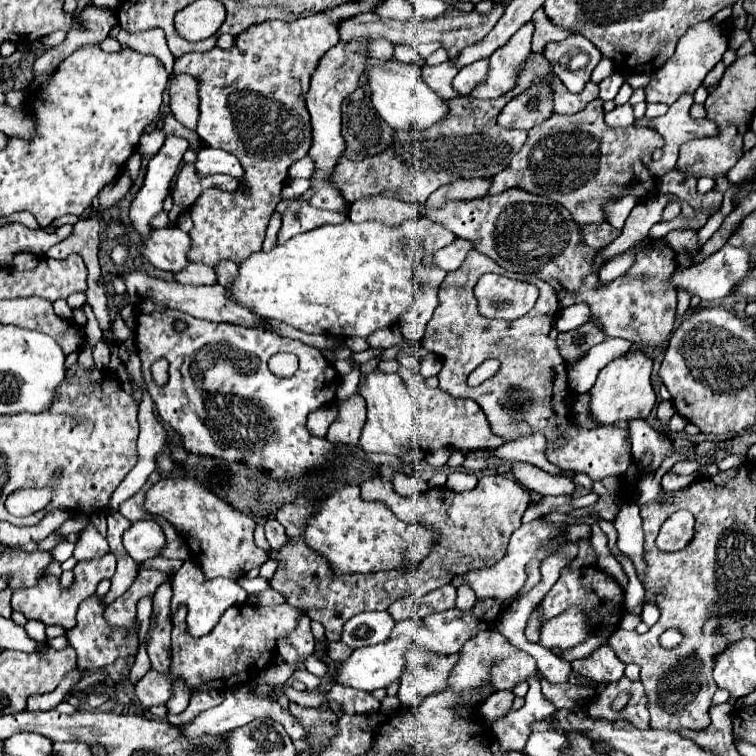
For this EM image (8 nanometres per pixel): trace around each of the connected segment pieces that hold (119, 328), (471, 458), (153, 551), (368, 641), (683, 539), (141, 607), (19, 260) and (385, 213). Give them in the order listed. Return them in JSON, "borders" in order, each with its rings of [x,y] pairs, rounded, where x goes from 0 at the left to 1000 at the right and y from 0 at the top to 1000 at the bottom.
{"borders":[[[[163,406],[157,407],[152,422],[148,425],[147,434],[151,447],[157,451],[165,451],[175,442],[172,434],[167,430],[159,415],[161,407]]],[[[630,597],[630,599],[616,599],[614,618],[622,620],[622,623],[638,623],[638,620],[643,620],[638,604],[640,604],[640,599],[635,599],[635,597]]],[[[188,687],[172,694],[161,716],[164,716],[164,726],[169,729],[169,734],[180,745],[185,745],[190,739],[206,737],[209,729],[217,724],[217,702],[206,689]]],[[[497,808],[497,811],[474,811],[455,827],[452,848],[466,856],[481,856],[508,848],[508,837],[516,837],[521,832],[521,819],[513,813],[513,808]]],[[[892,679],[878,689],[868,721],[873,729],[897,729],[913,718],[915,705],[918,705],[918,681]]],[[[194,788],[188,791],[181,799],[181,817],[185,821],[185,853],[192,847],[192,841],[197,832],[198,816],[201,812],[202,790]]],[[[25,335],[20,337],[16,345],[16,353],[24,358],[40,357],[48,353],[52,341],[41,335]]],[[[479,261],[479,266],[466,269],[463,279],[468,295],[500,290],[511,298],[528,298],[532,292],[554,288],[556,278],[550,271],[513,261]]]]}

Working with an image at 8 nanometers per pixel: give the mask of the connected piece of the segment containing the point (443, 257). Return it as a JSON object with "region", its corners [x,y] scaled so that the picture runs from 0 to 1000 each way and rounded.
{"region":[[[603,316],[601,321],[595,321],[593,327],[582,329],[574,335],[574,348],[587,356],[587,358],[601,358],[608,356],[611,345],[616,343],[616,335],[622,335],[622,329],[627,329],[627,324],[616,316]]]}

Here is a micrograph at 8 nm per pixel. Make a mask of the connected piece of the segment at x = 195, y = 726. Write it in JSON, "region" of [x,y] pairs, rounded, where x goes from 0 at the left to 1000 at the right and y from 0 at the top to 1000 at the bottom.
{"region":[[[317,906],[317,909],[312,909],[312,911],[302,911],[296,927],[294,927],[288,935],[280,935],[280,938],[275,938],[275,940],[259,946],[251,956],[246,956],[246,959],[241,962],[241,970],[243,970],[243,975],[246,975],[249,980],[257,978],[257,975],[265,975],[265,972],[294,972],[294,970],[299,970],[299,967],[307,967],[307,964],[312,964],[312,962],[320,962],[320,959],[336,954],[339,948],[360,948],[360,951],[365,951],[368,956],[376,959],[376,964],[378,964],[378,970],[384,972],[386,980],[399,978],[399,975],[405,972],[402,964],[399,964],[399,959],[392,954],[389,946],[384,946],[381,940],[373,940],[368,930],[357,927],[357,922],[336,922],[336,919],[331,919],[325,906]]]}

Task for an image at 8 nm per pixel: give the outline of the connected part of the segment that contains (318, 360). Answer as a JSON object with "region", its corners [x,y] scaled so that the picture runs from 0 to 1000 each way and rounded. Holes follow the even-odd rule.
{"region":[[[198,393],[185,396],[177,414],[180,414],[180,435],[177,435],[180,467],[188,478],[188,491],[190,491],[196,517],[206,533],[206,544],[212,554],[220,562],[225,562],[233,573],[241,575],[243,591],[249,597],[265,602],[296,604],[302,610],[317,610],[333,620],[336,618],[352,620],[354,626],[362,628],[365,636],[381,636],[397,631],[410,620],[431,618],[437,610],[442,610],[439,586],[431,581],[410,578],[405,567],[407,546],[426,536],[439,536],[444,528],[444,515],[452,507],[447,491],[442,491],[442,485],[429,475],[426,464],[421,464],[418,459],[407,459],[397,451],[362,443],[357,438],[328,435],[307,427],[267,425],[241,411],[220,409],[204,401]],[[233,422],[246,425],[249,435],[241,440],[230,438]],[[368,464],[389,467],[397,475],[394,491],[381,501],[370,501],[360,496],[354,488],[354,475]],[[212,472],[220,472],[225,480],[220,509],[209,509],[201,501],[201,491],[198,491],[201,480]]]}

